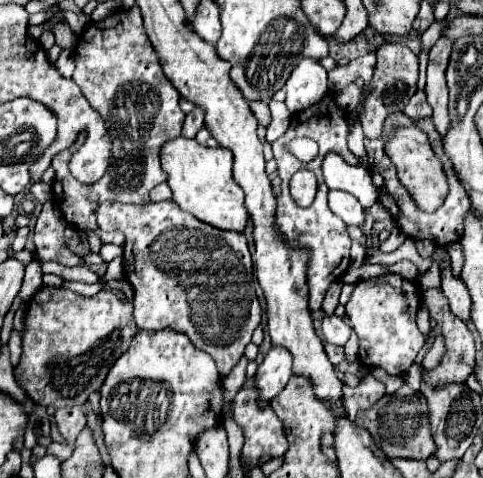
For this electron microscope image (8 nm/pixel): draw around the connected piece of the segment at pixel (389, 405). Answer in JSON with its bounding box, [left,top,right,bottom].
[356,393,436,459]

